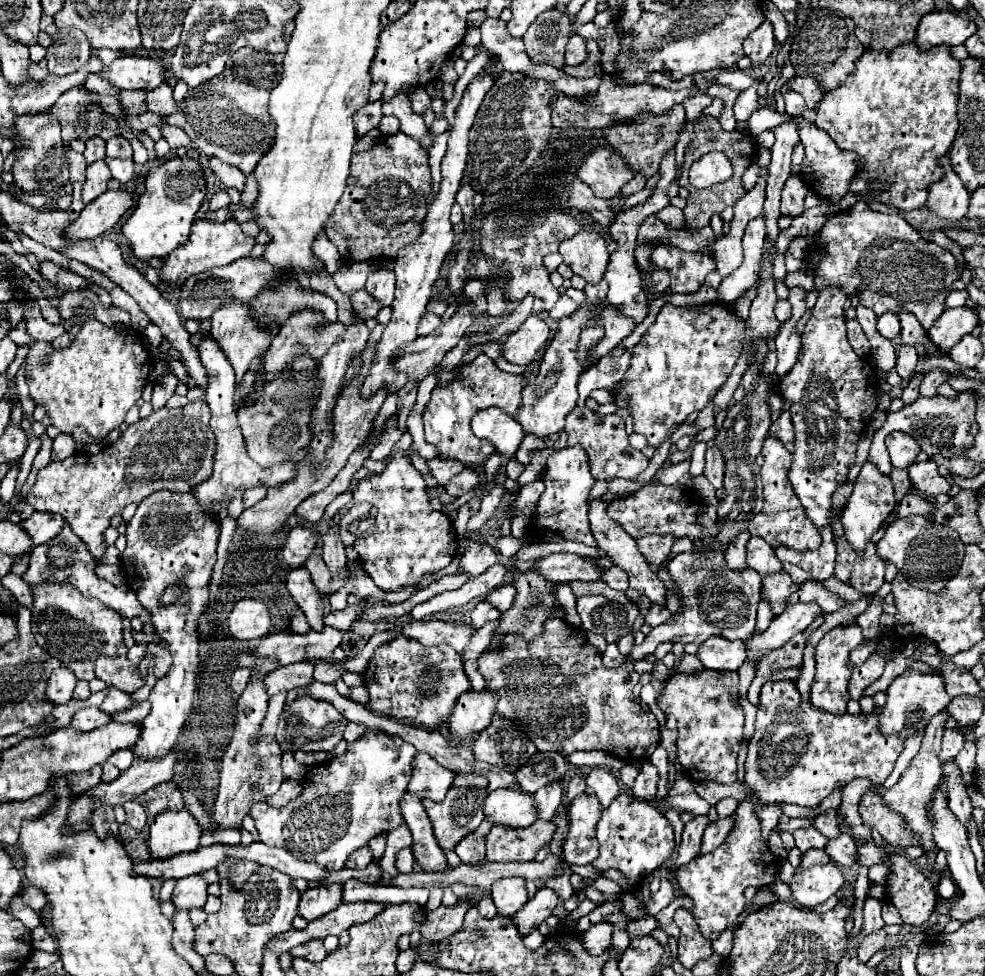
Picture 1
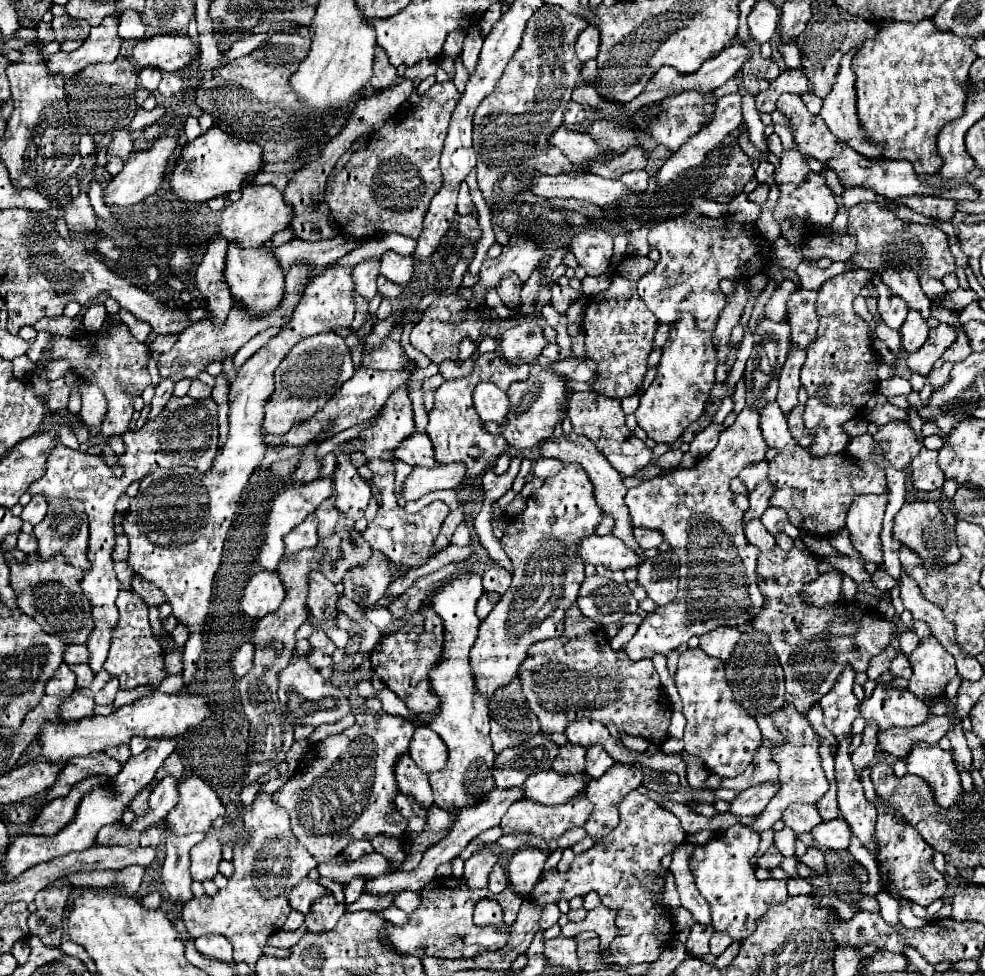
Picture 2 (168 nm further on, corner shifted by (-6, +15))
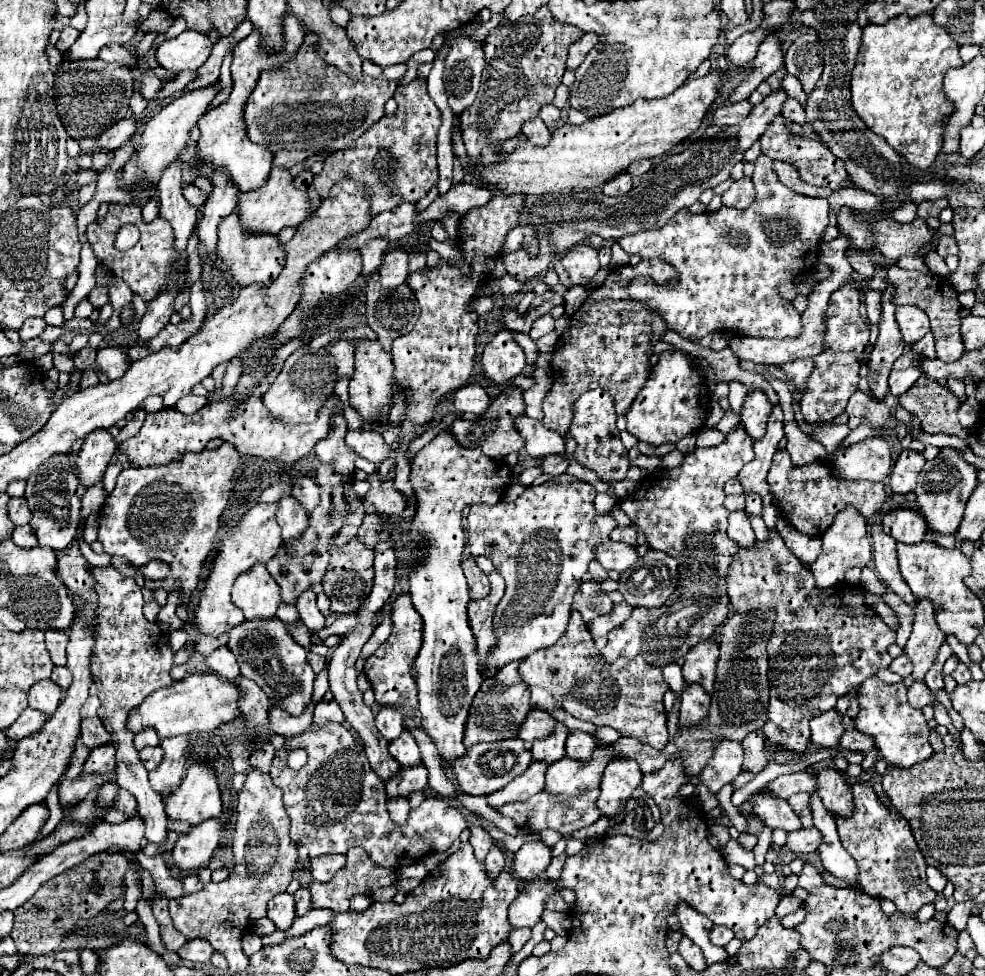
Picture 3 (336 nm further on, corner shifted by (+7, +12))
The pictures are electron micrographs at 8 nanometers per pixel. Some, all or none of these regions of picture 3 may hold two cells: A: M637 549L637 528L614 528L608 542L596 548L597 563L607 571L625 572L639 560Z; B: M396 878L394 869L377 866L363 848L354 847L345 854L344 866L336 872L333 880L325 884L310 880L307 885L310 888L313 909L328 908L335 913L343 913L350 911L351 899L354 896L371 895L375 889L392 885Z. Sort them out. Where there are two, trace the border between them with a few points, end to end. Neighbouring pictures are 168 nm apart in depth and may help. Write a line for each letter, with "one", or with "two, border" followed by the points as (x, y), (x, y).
A: two, border (609, 539), (625, 541), (636, 545)
B: one

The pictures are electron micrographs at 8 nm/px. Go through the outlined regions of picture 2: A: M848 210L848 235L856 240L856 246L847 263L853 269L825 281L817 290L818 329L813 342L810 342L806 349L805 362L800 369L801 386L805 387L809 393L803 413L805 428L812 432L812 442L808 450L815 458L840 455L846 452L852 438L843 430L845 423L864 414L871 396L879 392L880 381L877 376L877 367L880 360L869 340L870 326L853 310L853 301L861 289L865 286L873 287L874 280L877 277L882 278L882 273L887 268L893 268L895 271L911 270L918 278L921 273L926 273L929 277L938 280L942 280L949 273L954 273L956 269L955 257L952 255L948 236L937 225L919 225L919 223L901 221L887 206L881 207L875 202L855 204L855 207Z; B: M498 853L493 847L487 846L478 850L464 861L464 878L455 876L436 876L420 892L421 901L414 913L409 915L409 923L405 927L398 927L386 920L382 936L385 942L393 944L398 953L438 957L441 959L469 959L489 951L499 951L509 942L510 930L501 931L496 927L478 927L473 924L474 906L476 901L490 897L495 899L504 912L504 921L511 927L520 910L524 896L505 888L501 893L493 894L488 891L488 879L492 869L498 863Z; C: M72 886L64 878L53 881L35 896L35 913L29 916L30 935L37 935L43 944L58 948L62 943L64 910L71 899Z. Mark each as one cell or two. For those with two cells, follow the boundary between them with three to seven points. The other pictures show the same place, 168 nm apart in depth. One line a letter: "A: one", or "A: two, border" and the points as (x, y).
A: two, border (853, 268), (862, 267), (869, 273), (868, 285)
B: two, border (464, 878), (463, 885), (470, 890), (487, 888)
C: one

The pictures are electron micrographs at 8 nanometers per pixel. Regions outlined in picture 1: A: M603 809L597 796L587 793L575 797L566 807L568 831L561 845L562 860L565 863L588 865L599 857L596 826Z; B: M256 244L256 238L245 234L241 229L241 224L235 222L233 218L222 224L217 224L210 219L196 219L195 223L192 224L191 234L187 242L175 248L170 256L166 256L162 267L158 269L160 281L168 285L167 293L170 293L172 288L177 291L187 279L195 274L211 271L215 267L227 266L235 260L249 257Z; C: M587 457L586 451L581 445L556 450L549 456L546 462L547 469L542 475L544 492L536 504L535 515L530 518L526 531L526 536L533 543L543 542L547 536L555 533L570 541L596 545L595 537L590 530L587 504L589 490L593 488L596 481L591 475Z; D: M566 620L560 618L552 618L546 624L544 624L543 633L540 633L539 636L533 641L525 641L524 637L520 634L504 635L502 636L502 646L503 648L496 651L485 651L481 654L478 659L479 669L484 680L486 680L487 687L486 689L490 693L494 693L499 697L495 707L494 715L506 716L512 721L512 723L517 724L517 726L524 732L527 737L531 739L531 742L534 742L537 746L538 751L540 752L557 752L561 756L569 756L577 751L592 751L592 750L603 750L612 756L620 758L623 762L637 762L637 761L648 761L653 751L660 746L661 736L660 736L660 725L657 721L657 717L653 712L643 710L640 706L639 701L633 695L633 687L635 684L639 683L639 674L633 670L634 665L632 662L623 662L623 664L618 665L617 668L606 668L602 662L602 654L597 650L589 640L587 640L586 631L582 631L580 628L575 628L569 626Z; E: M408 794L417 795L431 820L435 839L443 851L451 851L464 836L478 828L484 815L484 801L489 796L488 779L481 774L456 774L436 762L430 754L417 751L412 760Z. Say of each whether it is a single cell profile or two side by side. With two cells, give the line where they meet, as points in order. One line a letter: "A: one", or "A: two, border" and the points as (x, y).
A: one
B: one
C: one
D: one
E: two, border (454, 773), (450, 786), (440, 800), (430, 798), (421, 800)

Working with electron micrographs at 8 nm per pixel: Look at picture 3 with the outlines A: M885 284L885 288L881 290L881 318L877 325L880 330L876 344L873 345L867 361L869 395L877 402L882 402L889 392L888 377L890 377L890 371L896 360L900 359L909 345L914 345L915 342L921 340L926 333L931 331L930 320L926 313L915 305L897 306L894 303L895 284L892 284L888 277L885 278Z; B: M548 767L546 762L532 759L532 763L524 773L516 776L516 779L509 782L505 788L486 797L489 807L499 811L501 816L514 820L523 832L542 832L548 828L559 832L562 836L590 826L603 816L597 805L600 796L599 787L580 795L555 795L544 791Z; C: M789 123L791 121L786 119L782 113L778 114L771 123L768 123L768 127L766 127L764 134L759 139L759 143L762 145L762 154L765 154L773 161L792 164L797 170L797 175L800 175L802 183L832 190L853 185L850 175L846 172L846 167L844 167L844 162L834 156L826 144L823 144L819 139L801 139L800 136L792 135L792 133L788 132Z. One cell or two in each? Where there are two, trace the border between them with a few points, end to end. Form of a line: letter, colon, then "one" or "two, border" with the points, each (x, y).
A: two, border (897, 306), (894, 312), (895, 322), (903, 342), (907, 346)
B: two, border (543, 791), (523, 800), (513, 800), (505, 803), (499, 810)
C: one

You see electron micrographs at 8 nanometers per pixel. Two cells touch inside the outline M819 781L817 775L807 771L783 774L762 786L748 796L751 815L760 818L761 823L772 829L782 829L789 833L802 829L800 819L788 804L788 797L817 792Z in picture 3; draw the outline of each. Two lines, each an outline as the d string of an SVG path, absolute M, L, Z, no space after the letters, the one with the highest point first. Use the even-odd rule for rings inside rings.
M807 771L783 774L767 784L767 789L771 791L771 794L780 799L788 799L788 797L799 793L812 795L817 792L818 787L817 775L812 775Z
M762 786L748 796L751 815L760 818L761 823L772 829L782 829L789 833L802 829L800 819L792 810L787 799L780 799L767 786Z

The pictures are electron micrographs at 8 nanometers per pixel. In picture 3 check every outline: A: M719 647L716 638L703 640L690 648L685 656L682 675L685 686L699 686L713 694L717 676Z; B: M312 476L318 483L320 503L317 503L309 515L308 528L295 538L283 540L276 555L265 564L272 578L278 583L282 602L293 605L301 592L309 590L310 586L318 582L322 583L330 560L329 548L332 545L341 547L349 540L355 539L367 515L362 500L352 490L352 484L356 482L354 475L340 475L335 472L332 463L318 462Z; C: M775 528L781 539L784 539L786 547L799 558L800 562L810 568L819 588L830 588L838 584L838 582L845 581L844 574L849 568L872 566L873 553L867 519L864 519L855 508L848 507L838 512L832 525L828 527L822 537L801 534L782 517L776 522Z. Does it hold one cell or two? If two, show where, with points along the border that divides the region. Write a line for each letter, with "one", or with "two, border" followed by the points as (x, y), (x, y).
A: one
B: one
C: two, border (821, 537), (819, 554), (815, 561), (808, 566)

